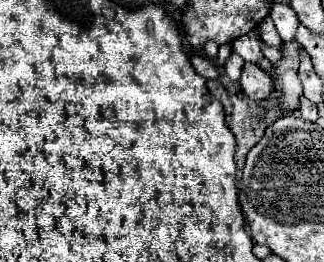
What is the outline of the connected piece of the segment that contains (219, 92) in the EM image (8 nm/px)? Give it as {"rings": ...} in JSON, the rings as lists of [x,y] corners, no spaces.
{"rings":[[[207,81],[207,89],[209,89],[209,93],[211,93],[217,101],[221,101],[221,105],[225,107],[225,113],[231,115],[231,101],[229,101],[227,89],[225,89],[219,81]]]}

